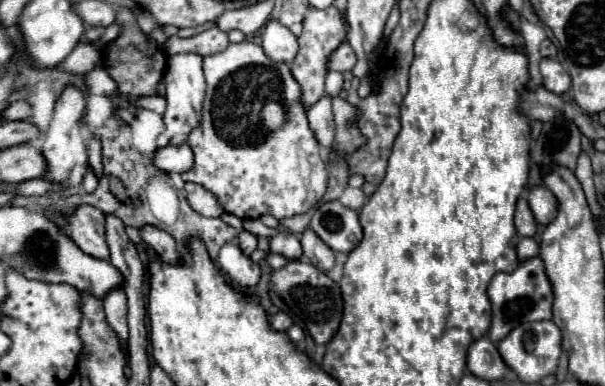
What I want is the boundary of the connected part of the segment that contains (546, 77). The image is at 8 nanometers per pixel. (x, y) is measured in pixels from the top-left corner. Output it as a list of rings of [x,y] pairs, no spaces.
[[[542,59],[540,61],[540,73],[542,73],[542,85],[548,91],[562,95],[570,89],[570,75],[564,71],[564,67],[558,61]]]

